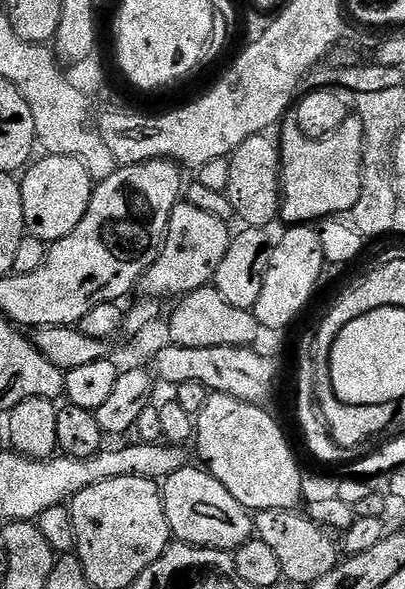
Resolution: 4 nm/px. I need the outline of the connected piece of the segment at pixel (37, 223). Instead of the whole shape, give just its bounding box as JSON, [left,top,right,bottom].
[20,156,95,243]

